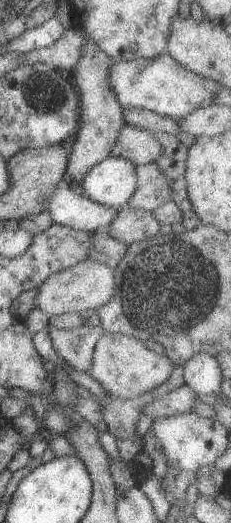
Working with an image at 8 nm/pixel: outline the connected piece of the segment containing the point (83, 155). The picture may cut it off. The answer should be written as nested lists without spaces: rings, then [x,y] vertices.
[[[79,24],[76,25],[79,27],[82,37],[86,39],[82,57],[74,65],[76,68],[74,75],[80,95],[80,123],[82,125],[78,129],[77,138],[73,141],[70,158],[67,159],[63,183],[69,185],[69,182],[75,182],[81,186],[84,175],[99,161],[104,161],[111,155],[120,128],[125,123],[124,117],[122,117],[123,107],[118,103],[112,87],[108,85],[108,71],[110,71],[110,65],[114,61],[90,39],[90,35]]]

